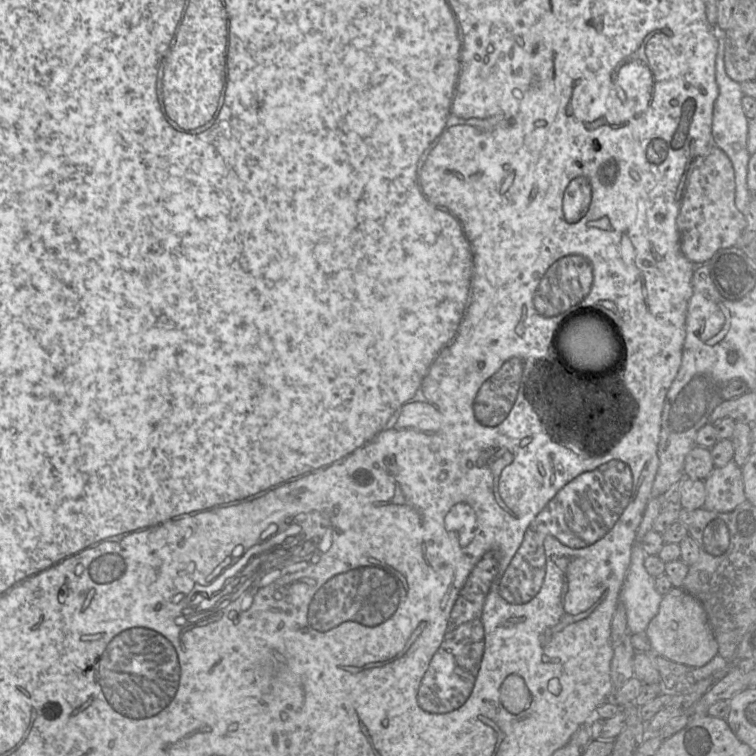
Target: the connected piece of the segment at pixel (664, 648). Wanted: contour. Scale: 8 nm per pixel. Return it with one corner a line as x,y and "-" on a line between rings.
673,587
663,596
658,613
645,632
651,642
653,655
662,656
691,669
705,666
718,655
718,643
702,603
682,588

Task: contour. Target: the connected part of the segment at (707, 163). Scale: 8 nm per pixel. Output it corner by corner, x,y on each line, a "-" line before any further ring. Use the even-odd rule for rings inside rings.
710,143
695,159
676,219
681,251
695,265
707,263
719,250
736,247
746,227
746,218
735,205
735,174
729,157

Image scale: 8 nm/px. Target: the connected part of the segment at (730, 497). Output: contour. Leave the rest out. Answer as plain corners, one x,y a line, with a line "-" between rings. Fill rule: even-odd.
734,461
715,468
704,480
706,500
703,508
725,513
734,510
746,501
742,467

